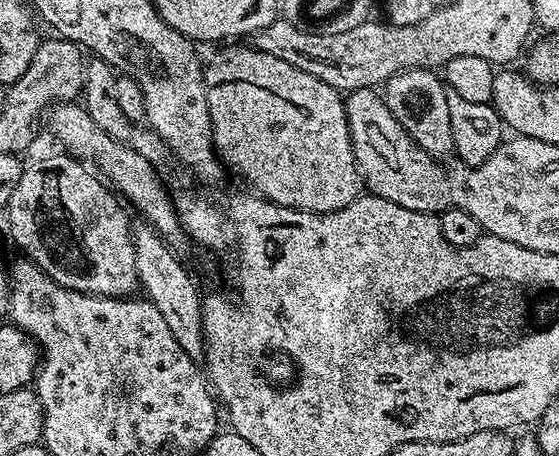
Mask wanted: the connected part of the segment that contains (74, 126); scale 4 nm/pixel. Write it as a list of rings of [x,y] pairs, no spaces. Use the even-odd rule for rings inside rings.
[[[54,104],[52,108],[48,110],[47,121],[48,117],[50,131],[69,148],[66,149],[68,156],[76,157],[77,160],[82,163],[92,163],[96,166],[111,182],[112,188],[116,190],[130,206],[133,204],[134,207],[145,216],[142,218],[153,226],[154,231],[156,231],[170,247],[178,247],[177,245],[181,245],[184,241],[187,241],[187,234],[184,226],[181,225],[181,217],[177,213],[174,198],[171,196],[171,193],[169,197],[168,191],[165,190],[164,183],[161,182],[160,175],[153,170],[156,169],[154,162],[143,159],[143,155],[136,153],[129,145],[125,145],[121,141],[116,141],[114,137],[107,135],[103,131],[103,127],[95,124],[91,119],[91,115],[80,104]]]

